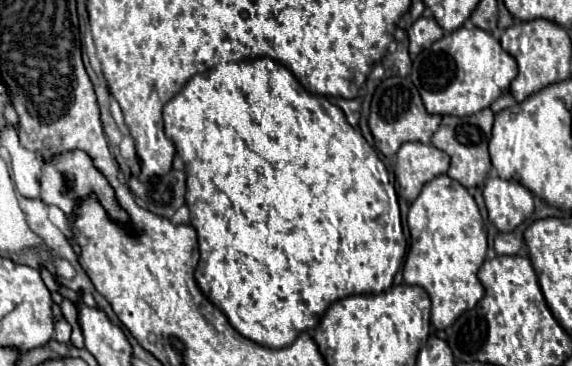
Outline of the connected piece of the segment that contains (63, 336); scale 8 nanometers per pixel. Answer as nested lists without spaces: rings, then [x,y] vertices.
[[[61,315],[57,319],[57,325],[55,325],[55,339],[59,343],[69,343],[69,335],[71,335],[71,325],[65,321],[65,317]]]

